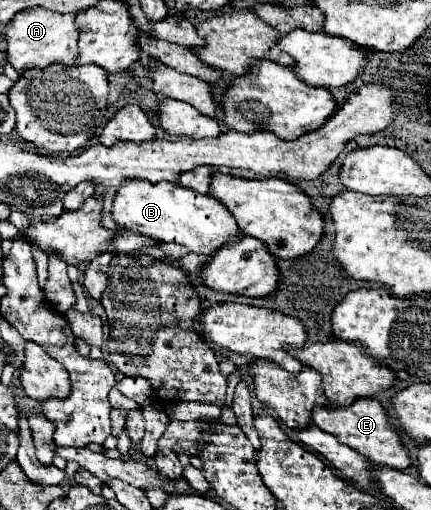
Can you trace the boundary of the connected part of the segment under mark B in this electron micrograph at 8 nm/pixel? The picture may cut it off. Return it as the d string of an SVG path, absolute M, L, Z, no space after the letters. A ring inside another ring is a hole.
M146 179L124 181L112 201L112 219L118 227L148 235L166 243L180 243L192 253L212 255L228 239L236 239L242 233L238 231L236 221L226 211L226 207L212 195L200 195L188 187L176 183L148 183Z

